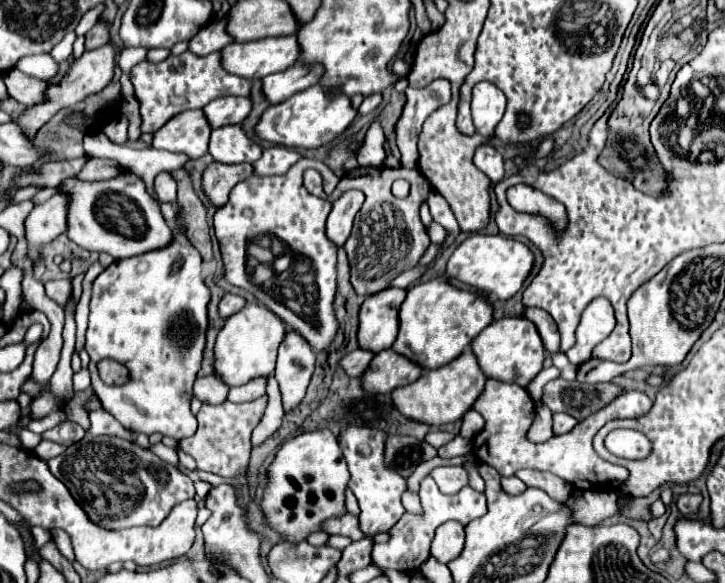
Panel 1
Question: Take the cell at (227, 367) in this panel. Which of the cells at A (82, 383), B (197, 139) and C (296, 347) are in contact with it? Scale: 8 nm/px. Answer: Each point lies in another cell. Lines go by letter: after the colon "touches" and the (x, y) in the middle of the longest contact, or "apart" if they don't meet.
A: apart
B: apart
C: touches (277, 350)

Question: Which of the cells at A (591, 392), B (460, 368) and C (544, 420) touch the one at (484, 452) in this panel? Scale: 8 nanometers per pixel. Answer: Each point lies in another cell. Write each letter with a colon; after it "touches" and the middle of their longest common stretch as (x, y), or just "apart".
A: touches (603, 406)
B: touches (480, 393)
C: touches (528, 430)

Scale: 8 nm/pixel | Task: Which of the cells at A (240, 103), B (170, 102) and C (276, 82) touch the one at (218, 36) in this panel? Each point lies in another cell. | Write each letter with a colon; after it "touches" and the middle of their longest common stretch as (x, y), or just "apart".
A: apart
B: touches (200, 55)
C: apart

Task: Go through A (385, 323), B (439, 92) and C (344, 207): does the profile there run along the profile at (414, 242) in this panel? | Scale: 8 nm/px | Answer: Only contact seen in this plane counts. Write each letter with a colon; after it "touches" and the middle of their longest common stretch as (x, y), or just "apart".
A: touches (377, 292)
B: touches (408, 168)
C: touches (356, 213)

